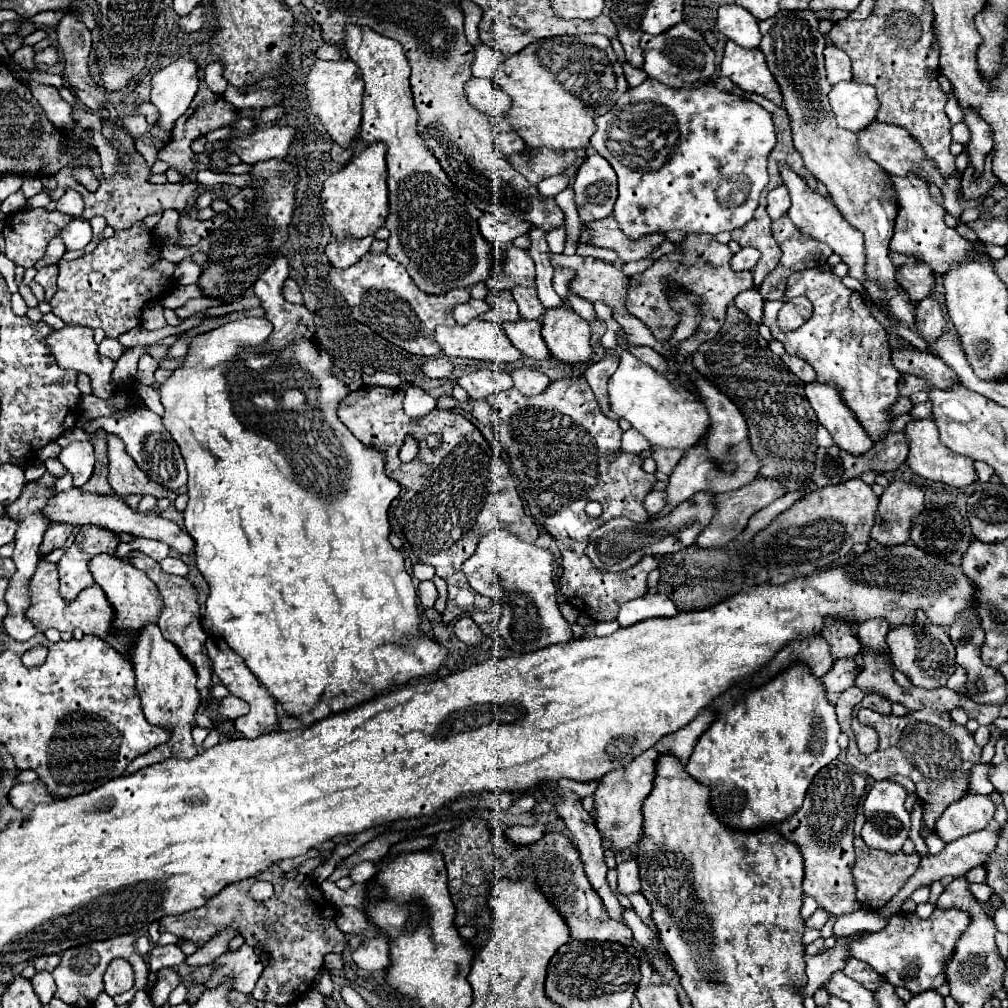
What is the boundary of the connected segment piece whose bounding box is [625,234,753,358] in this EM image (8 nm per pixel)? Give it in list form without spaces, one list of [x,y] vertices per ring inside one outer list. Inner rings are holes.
[[[685,236],[683,242],[675,244],[675,252],[669,252],[661,256],[651,268],[647,268],[643,274],[635,274],[629,278],[629,292],[625,298],[625,308],[631,312],[631,316],[637,316],[643,324],[649,326],[653,336],[669,346],[671,334],[675,326],[679,324],[679,314],[669,306],[669,288],[681,288],[689,294],[695,294],[701,302],[703,308],[703,320],[699,322],[699,328],[695,330],[693,336],[677,344],[677,352],[683,358],[691,358],[691,354],[707,340],[711,340],[719,328],[723,326],[725,320],[725,310],[727,304],[733,302],[737,294],[743,290],[753,288],[753,274],[751,272],[735,272],[729,264],[733,252],[729,250],[727,244],[719,244],[713,240],[713,236]]]

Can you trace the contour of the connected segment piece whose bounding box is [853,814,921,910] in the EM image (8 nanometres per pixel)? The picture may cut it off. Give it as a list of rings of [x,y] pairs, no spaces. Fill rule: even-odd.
[[[859,814],[855,818],[855,854],[857,854],[857,862],[853,868],[853,876],[855,876],[855,886],[857,886],[857,900],[865,906],[865,908],[881,908],[885,906],[885,902],[899,892],[899,888],[909,880],[909,876],[917,870],[919,866],[919,854],[911,852],[911,854],[903,854],[903,858],[893,858],[887,852],[877,852],[873,848],[869,848],[863,838],[861,838],[861,828],[865,824],[865,816]]]

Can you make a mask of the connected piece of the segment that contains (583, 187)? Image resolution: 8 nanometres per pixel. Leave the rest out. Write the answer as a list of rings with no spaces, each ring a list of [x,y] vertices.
[[[597,152],[589,154],[577,170],[573,192],[583,224],[609,216],[617,200],[617,176],[609,162]]]

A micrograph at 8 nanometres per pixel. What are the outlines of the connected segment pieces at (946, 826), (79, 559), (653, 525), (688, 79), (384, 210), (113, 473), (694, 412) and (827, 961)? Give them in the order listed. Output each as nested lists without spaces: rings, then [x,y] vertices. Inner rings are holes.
[[[965,794],[961,800],[953,802],[937,820],[935,834],[945,842],[953,842],[971,832],[985,830],[995,814],[995,804],[989,796]]]
[[[83,526],[75,538],[71,538],[69,546],[63,548],[63,556],[57,562],[59,568],[59,594],[63,600],[73,602],[81,590],[91,588],[95,584],[89,572],[89,560],[97,554],[113,554],[121,544],[115,532],[97,526]]]
[[[697,492],[685,504],[679,504],[673,508],[667,516],[657,516],[649,522],[637,524],[627,518],[613,518],[601,528],[597,528],[593,534],[589,534],[589,544],[587,544],[587,556],[589,560],[609,572],[621,572],[631,568],[641,560],[645,554],[669,554],[669,552],[679,552],[683,548],[689,548],[697,540],[697,532],[709,524],[713,518],[713,492]],[[625,522],[625,526],[623,526]]]
[[[685,22],[669,28],[659,36],[643,34],[641,46],[645,50],[645,64],[643,70],[649,78],[655,78],[669,88],[697,88],[697,84],[705,84],[715,74],[715,52],[705,44],[703,36],[689,28]]]
[[[371,144],[361,154],[351,158],[341,172],[331,174],[325,180],[321,198],[325,220],[331,228],[331,234],[337,240],[345,240],[345,236],[365,238],[373,236],[379,228],[385,226],[389,216],[389,198],[387,198],[387,164],[385,164],[385,144]]]
[[[107,434],[109,442],[109,484],[117,496],[131,496],[131,494],[151,494],[155,498],[167,498],[169,492],[165,486],[149,480],[139,466],[133,462],[133,458],[125,452],[125,444],[113,436]]]
[[[597,301],[594,309],[598,317],[604,320],[607,330],[601,338],[604,348],[613,348],[621,352],[621,362],[615,374],[609,378],[609,402],[611,410],[625,418],[635,430],[639,430],[651,446],[659,448],[677,448],[677,450],[689,450],[693,448],[709,430],[709,412],[705,404],[699,402],[697,396],[691,392],[675,386],[671,380],[667,380],[663,374],[657,374],[651,366],[643,364],[635,356],[618,346],[616,333],[620,329],[618,322],[612,316],[612,310],[604,303]]]
[[[839,938],[837,944],[831,950],[825,950],[823,954],[805,956],[805,974],[809,982],[801,990],[803,996],[813,996],[817,988],[821,988],[821,984],[829,980],[829,976],[833,976],[833,972],[845,968],[849,958],[851,956],[849,956],[849,948],[845,948],[845,938]]]

